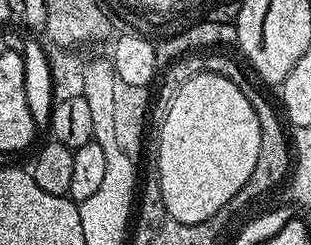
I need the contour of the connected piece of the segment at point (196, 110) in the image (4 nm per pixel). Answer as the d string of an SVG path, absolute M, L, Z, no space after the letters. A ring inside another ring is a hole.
M216 73L193 75L164 113L157 174L163 202L173 219L201 223L217 215L253 175L257 151L261 151L259 120L249 99L241 95L241 87Z

